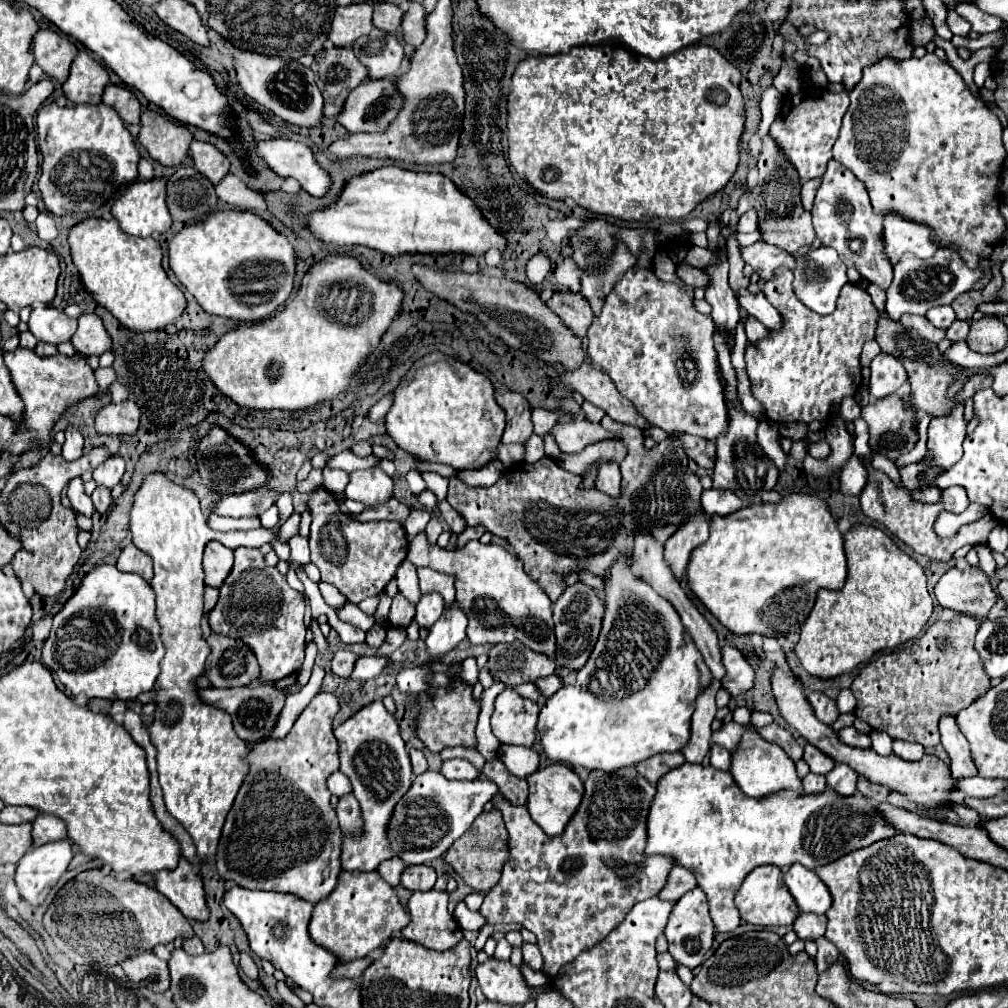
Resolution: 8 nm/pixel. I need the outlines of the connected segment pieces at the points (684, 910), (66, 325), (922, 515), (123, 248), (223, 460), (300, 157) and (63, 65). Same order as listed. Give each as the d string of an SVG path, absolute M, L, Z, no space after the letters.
M693 888L689 890L685 896L681 896L669 916L669 922L667 922L667 928L665 928L665 936L669 940L669 954L689 966L691 970L701 966L703 964L703 958L705 954L709 952L711 944L713 944L713 938L715 938L715 926L713 926L713 920L709 916L709 902L707 902L707 896L701 888Z
M37 306L29 318L29 330L41 342L61 344L71 340L77 330L77 318L69 318L63 310L53 306Z
M863 458L863 466L867 468L869 476L867 476L867 486L863 488L861 496L859 496L859 502L861 502L861 510L865 516L869 516L871 520L875 522L881 522L891 534L895 534L899 540L903 540L909 548L913 548L917 554L923 554L923 556L929 556L933 560L941 560L941 562L947 562L951 560L951 556L955 554L955 550L959 550L961 546L965 544L979 544L979 542L985 542L991 528L999 524L999 520L991 513L988 513L978 521L965 524L959 528L959 532L951 538L941 538L937 536L937 532L933 530L933 524L939 516L939 512L947 510L947 512L953 512L953 514L959 514L967 508L969 504L969 498L965 494L965 490L961 486L955 486L955 488L947 488L941 498L935 502L935 504L925 504L925 502L919 502L915 500L909 492L901 492L901 488L895 486L895 482L883 474L881 470L875 470L871 466L871 460L869 458Z
M85 218L71 228L69 248L87 292L123 326L137 332L161 330L183 314L185 296L163 270L161 246L151 236L129 236L119 228L117 220Z
M215 426L209 436L199 444L197 450L197 470L203 482L209 482L209 488L219 494L245 494L251 488L257 488L269 480L269 472L255 462L251 452L237 440L233 440L225 430Z
M273 138L259 140L257 154L283 178L295 178L303 190L315 198L323 198L331 188L331 176L319 166L313 150L295 140Z
M39 30L33 36L33 56L47 76L63 84L69 76L71 62L77 56L77 46L53 30Z

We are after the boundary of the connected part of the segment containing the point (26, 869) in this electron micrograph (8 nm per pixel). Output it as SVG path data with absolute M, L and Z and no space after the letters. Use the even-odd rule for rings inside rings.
M57 840L31 848L19 860L15 872L15 884L21 896L33 906L43 904L51 888L67 870L71 858L71 840Z

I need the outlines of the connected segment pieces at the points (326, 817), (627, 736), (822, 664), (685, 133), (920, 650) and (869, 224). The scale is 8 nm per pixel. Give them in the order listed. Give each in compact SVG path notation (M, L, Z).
M319 692L309 706L301 712L299 720L285 738L263 740L253 746L249 754L251 770L235 798L227 822L223 826L223 836L217 848L217 872L223 880L249 890L273 890L301 896L317 904L327 898L337 886L337 876L341 872L341 828L337 824L335 810L329 804L331 792L325 780L337 770L337 740L333 736L331 722L339 712L339 702L329 692Z
M625 556L605 574L605 616L601 620L601 636L597 638L587 664L577 672L575 684L563 686L547 698L541 708L537 730L543 750L553 762L611 772L623 766L635 766L659 752L677 752L689 742L697 696L713 682L693 638L689 636L685 642L685 626L681 624L677 610L645 580L633 576L631 564L631 556Z
M863 524L853 526L853 530L845 534L845 556L847 556L847 582L845 582L845 586L843 586L841 590L837 590L837 592L833 592L833 590L819 590L817 602L815 602L815 606L813 606L809 618L807 618L805 624L801 626L801 638L799 638L797 646L795 646L795 652L797 652L797 656L799 656L801 664L803 664L803 668L805 668L809 674L813 674L813 676L817 676L817 678L823 678L823 680L829 680L829 678L835 678L835 676L839 676L839 674L851 672L851 670L855 670L859 664L871 660L877 652L881 652L881 650L885 650L885 648L897 648L899 644L905 644L907 640L915 638L915 636L921 632L921 628L927 624L927 620L929 620L929 616L931 616L931 612L933 612L933 600L931 600L931 596L929 596L929 592L927 592L927 578L925 578L923 568L921 568L913 558L909 558L905 552L901 552L901 550L897 548L897 544L895 544L883 530L873 528L873 526L863 526Z
M693 44L683 50L677 50L663 60L649 60L637 56L625 48L611 46L575 46L567 54L553 56L527 56L517 64L517 70L511 80L511 90L507 96L507 138L509 138L509 162L513 164L519 176L539 190L547 198L565 200L573 198L581 208L587 208L597 214L621 218L621 220L661 220L681 221L707 196L721 190L733 176L739 164L739 138L743 134L743 96L739 92L741 72L729 64L715 48Z
M955 614L947 622L933 624L913 646L881 654L869 662L851 684L857 700L855 716L869 722L873 730L887 732L891 738L919 742L925 748L937 746L941 716L955 716L991 688L991 678L973 648L977 630L979 622L973 616Z
M831 160L823 176L823 184L817 190L811 214L815 232L825 246L835 248L841 260L847 266L855 268L865 280L881 286L883 290L889 288L893 280L893 266L883 252L883 220L873 212L865 186L861 184L861 180L857 180L857 176L853 176L853 172L849 172L843 164Z

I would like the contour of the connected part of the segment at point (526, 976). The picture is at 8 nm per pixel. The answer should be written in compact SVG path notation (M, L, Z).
M521 964L519 970L521 970L523 980L525 980L531 988L541 988L541 986L549 984L549 978L547 978L543 972L535 972L535 970L531 970L527 964Z

